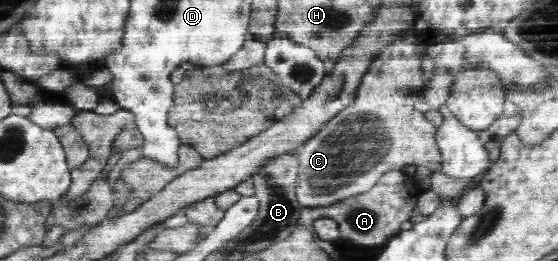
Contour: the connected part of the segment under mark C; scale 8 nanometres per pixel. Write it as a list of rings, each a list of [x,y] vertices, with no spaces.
[[[406,39],[396,40],[384,48],[364,76],[356,99],[332,118],[314,139],[297,149],[295,157],[298,158],[298,175],[295,194],[303,208],[329,206],[347,197],[364,193],[372,189],[383,173],[400,170],[405,165],[427,167],[436,173],[441,171],[441,153],[434,134],[437,127],[426,119],[424,112],[414,107],[427,79],[425,57],[424,46]]]

